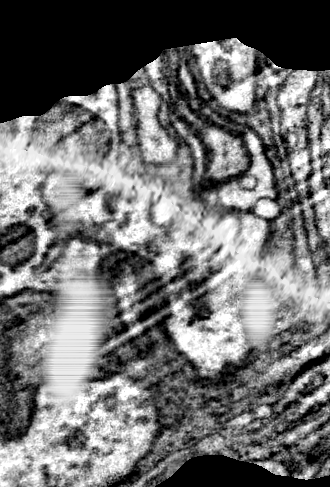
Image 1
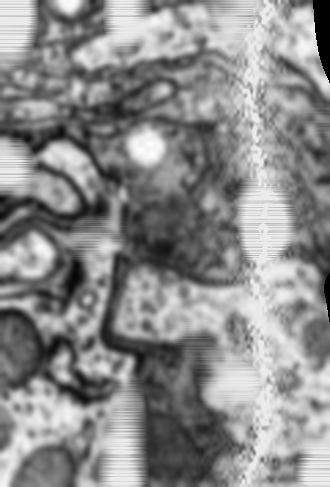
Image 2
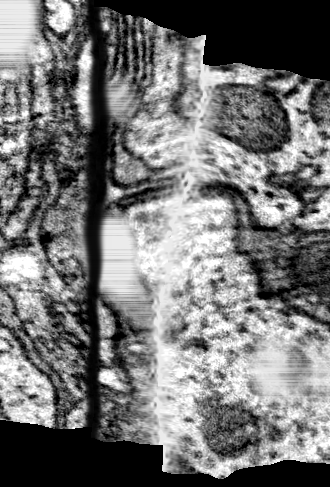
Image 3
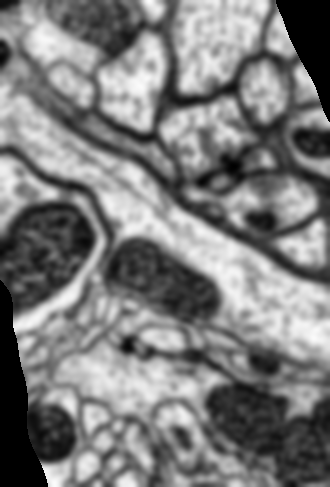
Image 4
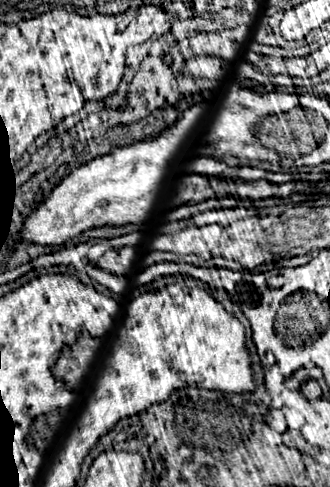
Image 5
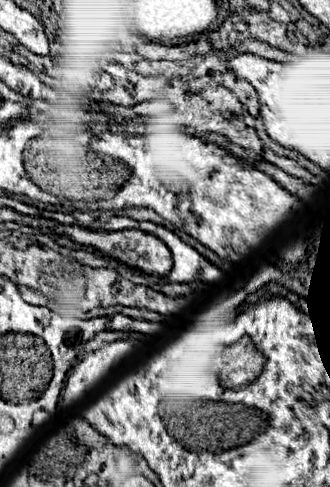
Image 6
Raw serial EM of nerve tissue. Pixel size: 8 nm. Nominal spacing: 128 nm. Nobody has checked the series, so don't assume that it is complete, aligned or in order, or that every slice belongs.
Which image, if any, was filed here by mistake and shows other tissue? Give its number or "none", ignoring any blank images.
4

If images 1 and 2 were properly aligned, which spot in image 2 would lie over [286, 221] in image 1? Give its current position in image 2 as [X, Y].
[97, 134]

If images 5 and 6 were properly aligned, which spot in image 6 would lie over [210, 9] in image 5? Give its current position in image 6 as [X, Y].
[157, 57]

